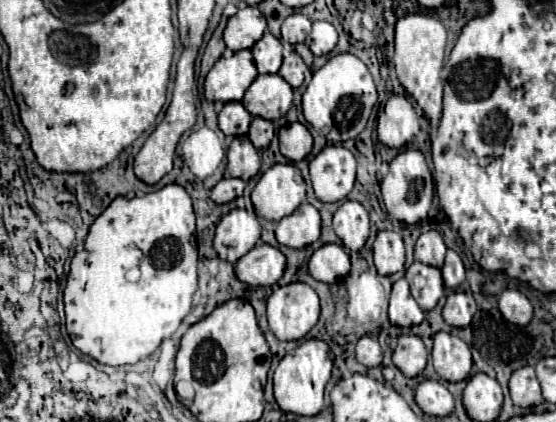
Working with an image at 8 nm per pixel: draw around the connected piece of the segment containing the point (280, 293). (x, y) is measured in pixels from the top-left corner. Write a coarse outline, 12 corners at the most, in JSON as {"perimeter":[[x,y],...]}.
{"perimeter":[[275,286],[267,320],[277,340],[301,340],[319,320],[317,292]]}

